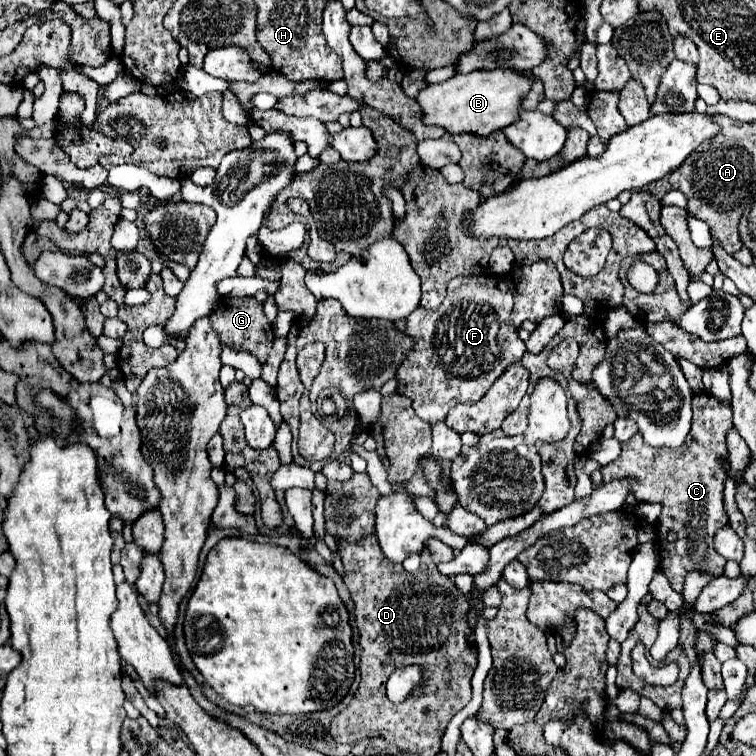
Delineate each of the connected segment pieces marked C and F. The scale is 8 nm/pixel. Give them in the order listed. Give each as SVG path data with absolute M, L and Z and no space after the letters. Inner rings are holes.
M695 393L693 395L693 423L691 423L691 431L685 439L685 443L677 449L655 449L649 447L645 441L641 441L639 433L629 439L627 443L621 445L621 455L603 467L603 483L609 483L611 479L625 479L625 477L633 477L635 485L631 485L631 493L635 495L635 499L639 503L661 503L661 515L657 519L657 539L659 539L659 567L661 571L667 575L671 587L681 593L683 583L685 583L685 575L693 569L701 569L701 571L709 571L715 575L723 573L725 567L725 559L715 551L713 547L713 535L719 527L729 523L729 517L725 513L725 505L723 505L723 489L725 489L725 461L729 461L729 453L727 453L727 445L725 445L725 435L727 431L733 427L731 423L731 409L727 403L715 399L711 393ZM675 533L677 539L673 543L667 541L667 535Z
M469 275L455 277L447 285L447 297L443 305L437 309L421 309L417 307L407 317L407 337L413 339L413 353L405 357L401 369L397 369L397 391L413 401L415 413L427 421L435 423L447 417L447 411L457 405L473 405L477 403L493 381L515 361L519 361L525 353L525 343L517 335L517 327L511 323L509 315L513 309L513 295L507 287L507 281L497 275Z

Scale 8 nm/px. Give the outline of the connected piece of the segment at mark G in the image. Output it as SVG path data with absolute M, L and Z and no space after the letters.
M225 297L219 301L217 309L211 313L211 325L219 333L221 343L237 349L253 353L261 363L267 359L271 345L273 345L273 327L263 315L263 305L255 297Z

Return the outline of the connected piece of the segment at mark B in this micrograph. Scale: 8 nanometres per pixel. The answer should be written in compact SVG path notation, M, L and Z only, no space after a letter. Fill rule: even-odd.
M511 69L473 71L467 75L457 73L453 79L437 85L427 85L425 89L421 89L421 93L417 93L415 101L421 107L423 123L427 123L429 127L441 127L451 135L473 133L479 137L487 137L489 133L517 121L521 101L525 93L529 93L531 83L531 79Z

